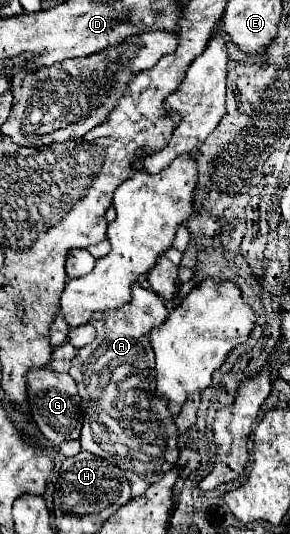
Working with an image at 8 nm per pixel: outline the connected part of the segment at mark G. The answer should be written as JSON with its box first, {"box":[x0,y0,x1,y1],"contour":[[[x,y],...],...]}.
{"box":[27,366,81,444],"contour":[[[49,366],[31,368],[27,372],[27,404],[31,408],[33,418],[37,420],[37,428],[43,436],[53,442],[61,444],[63,440],[75,440],[81,432],[81,396],[77,394],[77,384],[71,380],[69,374],[53,372]]]}

